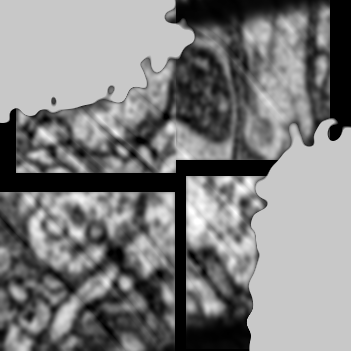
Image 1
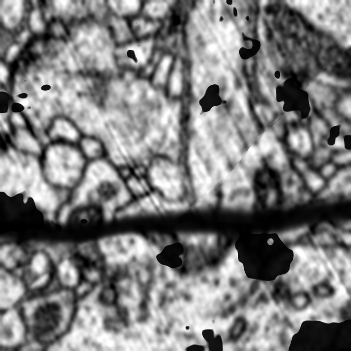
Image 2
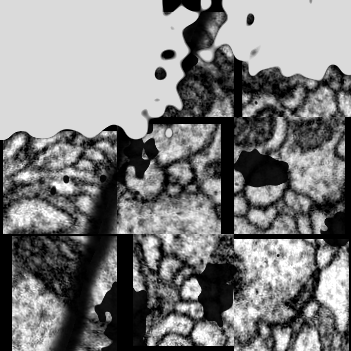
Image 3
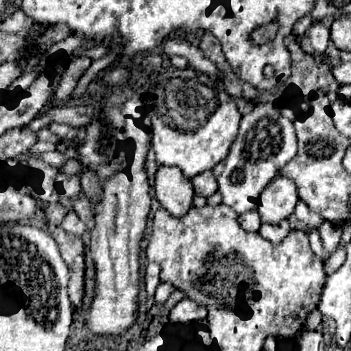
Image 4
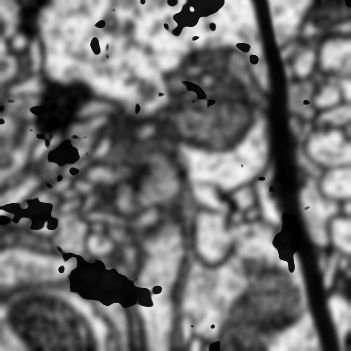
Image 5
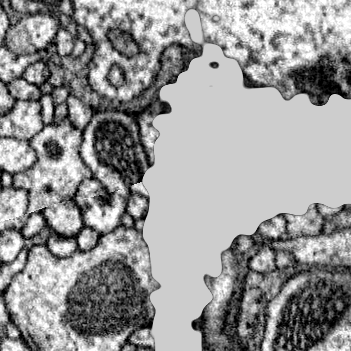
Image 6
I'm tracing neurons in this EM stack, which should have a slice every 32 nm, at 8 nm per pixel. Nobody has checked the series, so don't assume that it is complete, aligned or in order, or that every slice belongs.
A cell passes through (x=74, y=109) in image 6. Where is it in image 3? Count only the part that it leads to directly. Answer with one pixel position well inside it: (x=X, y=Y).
(x=292, y=100)

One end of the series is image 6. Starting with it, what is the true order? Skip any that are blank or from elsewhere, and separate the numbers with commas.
6, 5, 4, 3, 2, 1

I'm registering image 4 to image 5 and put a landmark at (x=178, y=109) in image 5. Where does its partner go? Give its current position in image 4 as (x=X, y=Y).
(x=157, y=86)

